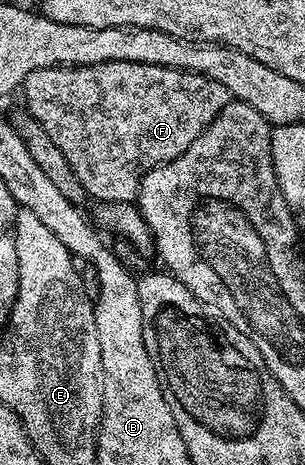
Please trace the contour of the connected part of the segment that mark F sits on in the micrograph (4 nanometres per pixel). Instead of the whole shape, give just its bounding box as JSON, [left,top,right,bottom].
[21,62,232,204]

